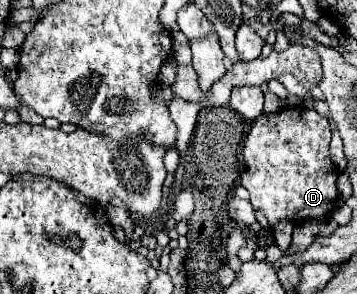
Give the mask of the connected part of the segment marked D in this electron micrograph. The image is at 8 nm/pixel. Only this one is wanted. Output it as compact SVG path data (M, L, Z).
M290 107L276 113L262 113L254 123L244 143L244 169L240 173L242 187L250 193L254 211L260 211L268 219L268 229L274 229L280 221L314 221L320 223L338 203L338 171L330 159L330 127L328 119L314 109Z

